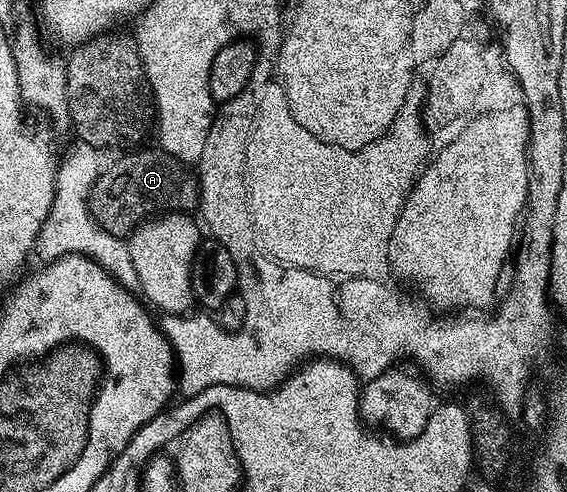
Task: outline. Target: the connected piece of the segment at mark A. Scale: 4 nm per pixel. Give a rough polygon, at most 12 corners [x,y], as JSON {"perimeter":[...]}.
{"perimeter":[[160,148],[104,169],[87,206],[126,239],[199,205],[199,179]]}

